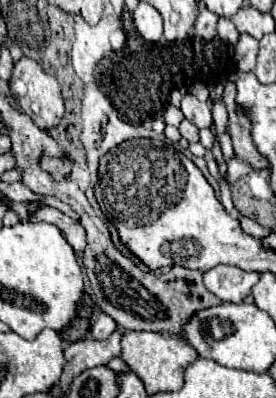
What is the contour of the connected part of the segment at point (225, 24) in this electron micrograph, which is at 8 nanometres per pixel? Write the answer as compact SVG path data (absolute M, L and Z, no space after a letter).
M221 17L221 19L219 19L219 25L217 25L217 31L219 31L219 37L221 37L223 41L237 43L237 37L239 37L239 33L237 33L235 25L233 25L229 19Z

